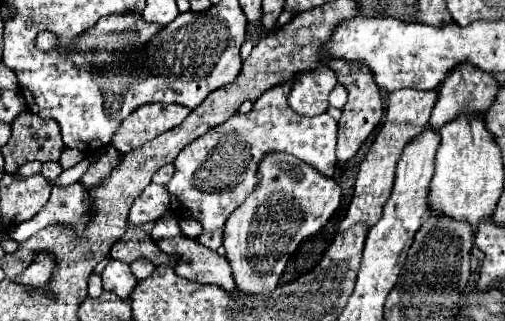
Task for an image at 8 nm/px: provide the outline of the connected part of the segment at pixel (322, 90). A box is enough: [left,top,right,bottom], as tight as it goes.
[288,63,338,115]

